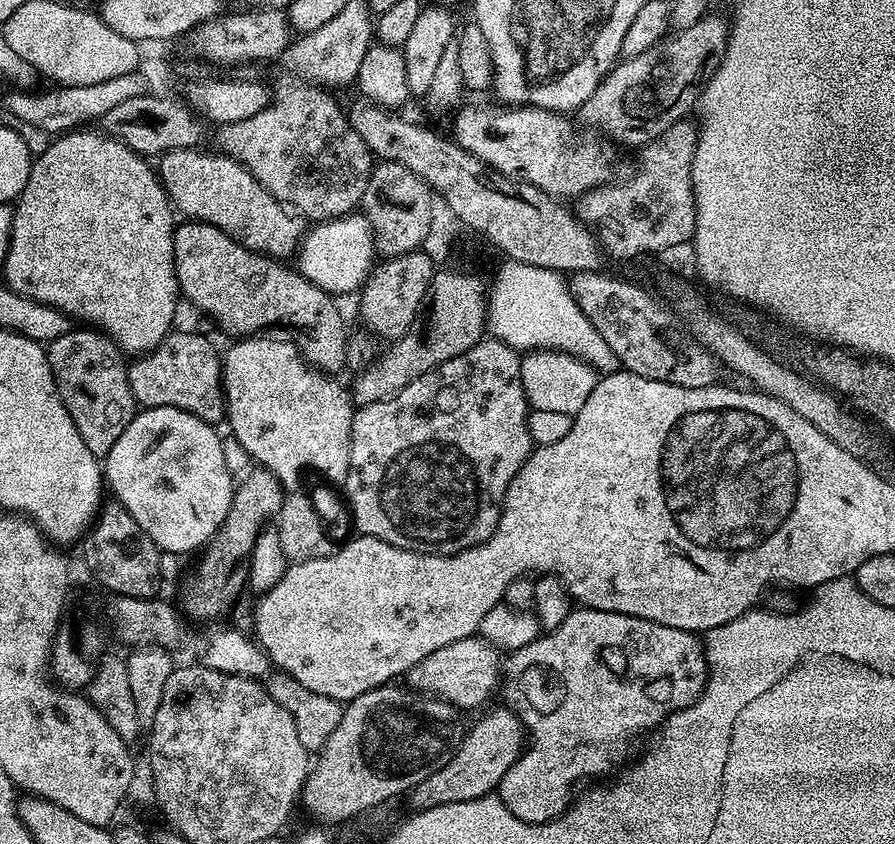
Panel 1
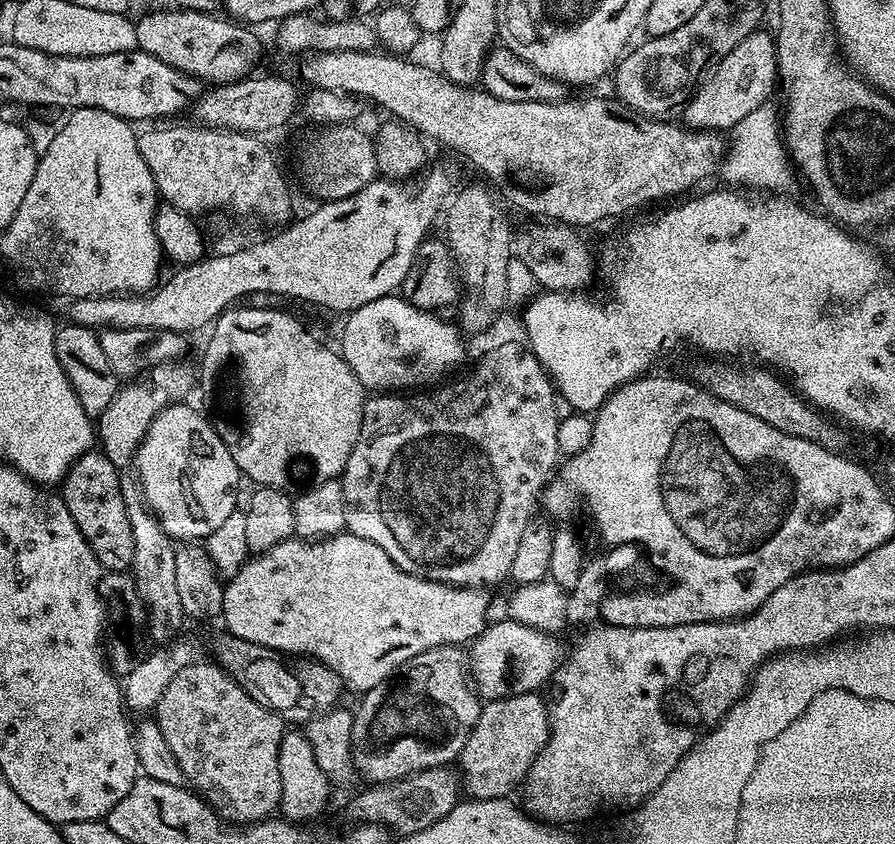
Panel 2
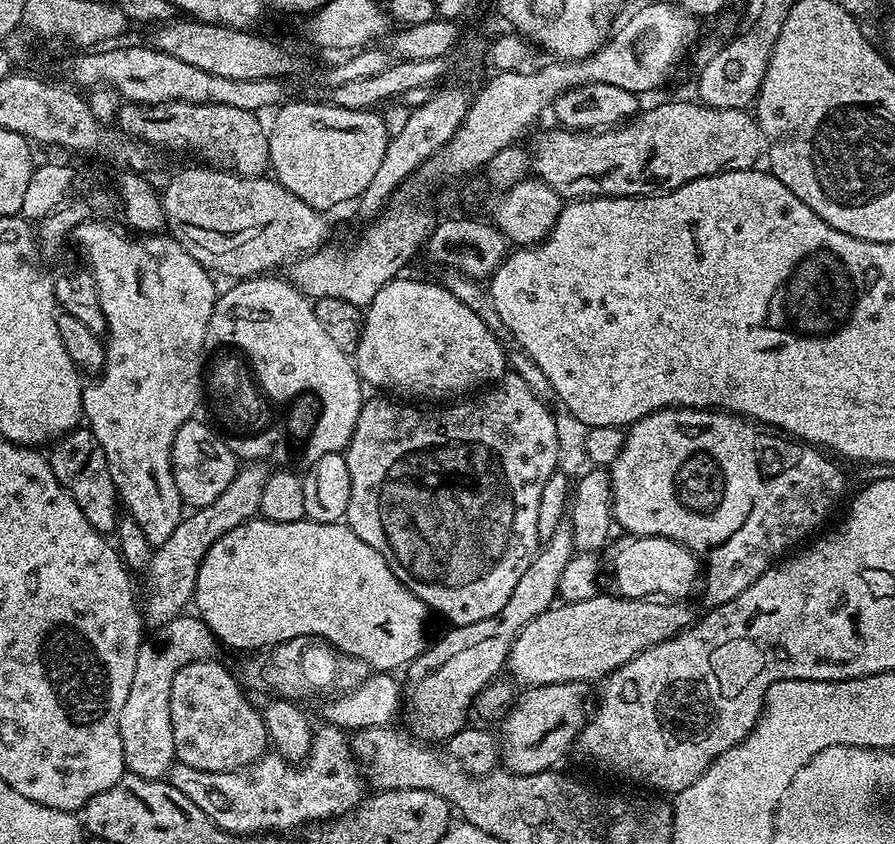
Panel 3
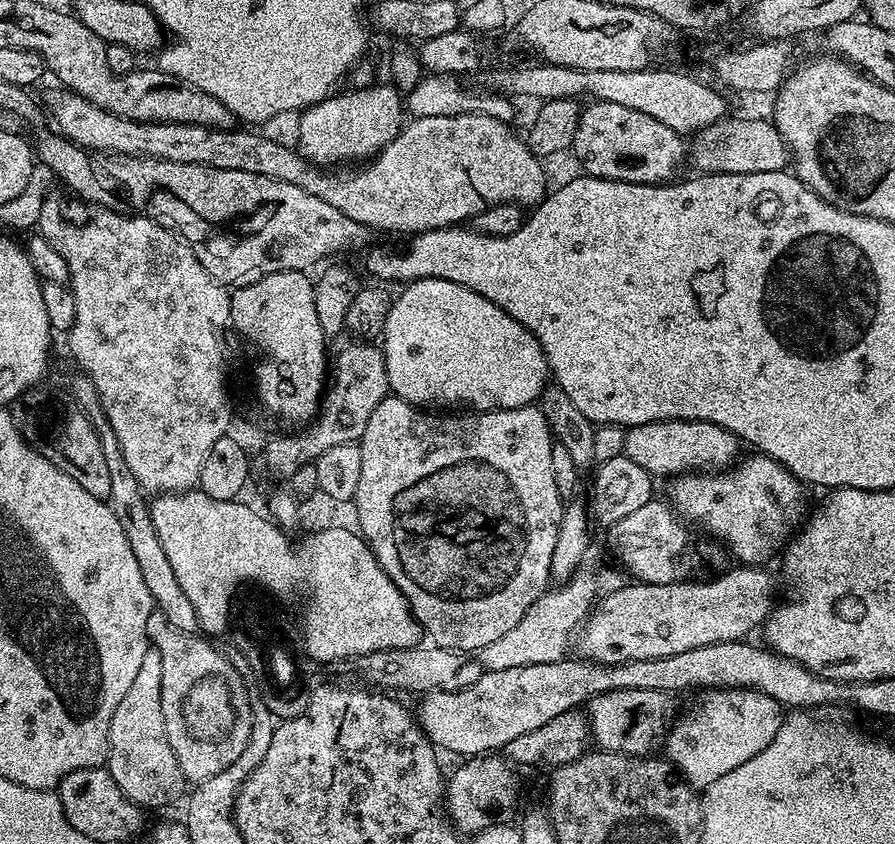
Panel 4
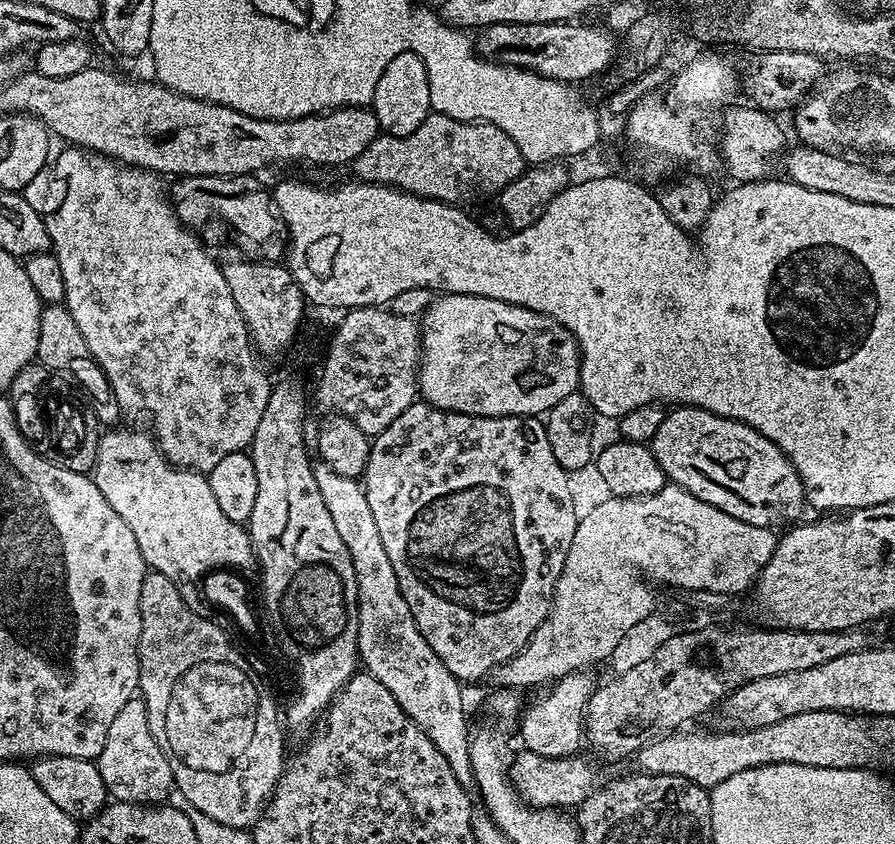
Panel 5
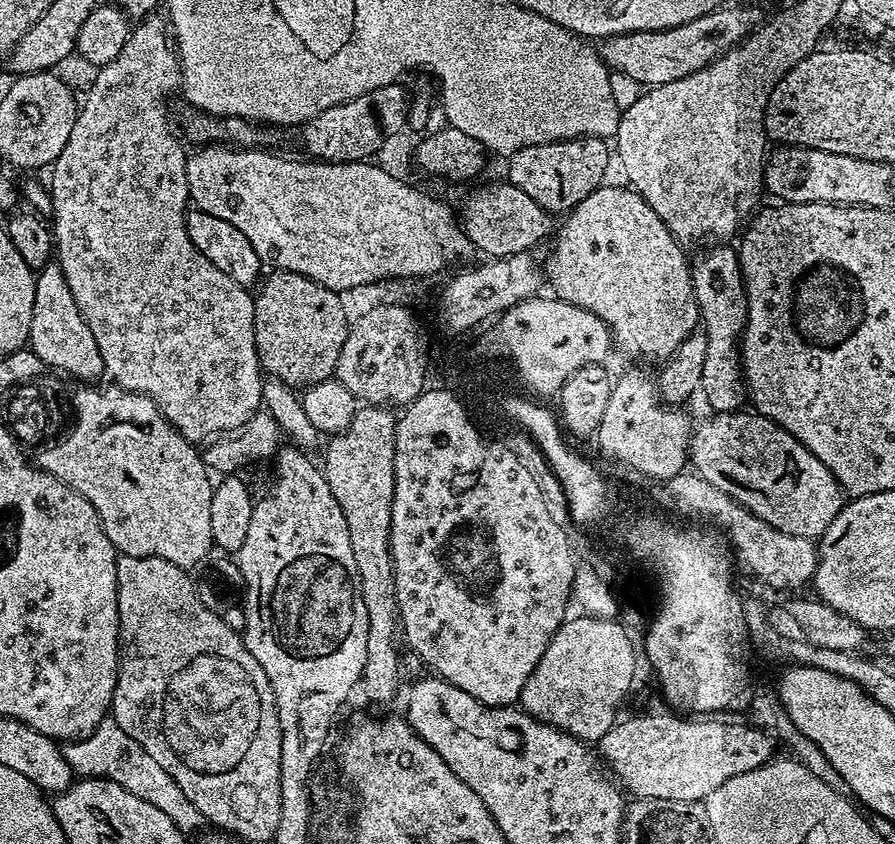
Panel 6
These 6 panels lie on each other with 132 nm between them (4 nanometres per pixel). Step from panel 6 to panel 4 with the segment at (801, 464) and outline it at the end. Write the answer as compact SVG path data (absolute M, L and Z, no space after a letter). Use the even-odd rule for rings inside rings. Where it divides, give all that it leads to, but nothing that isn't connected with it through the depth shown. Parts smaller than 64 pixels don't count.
M659 420L639 424L624 433L623 455L630 462L638 462L654 478L682 476L697 470L728 470L741 455L741 441L733 432L701 420ZM740 452L740 453L739 453ZM737 455L737 456L736 456Z

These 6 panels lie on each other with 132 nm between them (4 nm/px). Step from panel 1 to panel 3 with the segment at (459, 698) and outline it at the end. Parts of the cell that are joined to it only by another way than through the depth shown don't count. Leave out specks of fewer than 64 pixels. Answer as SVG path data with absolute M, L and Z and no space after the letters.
M597 594L594 598L586 598L582 602L574 602L569 604L567 602L557 603L555 606L547 608L542 614L538 614L538 618L534 618L528 623L525 628L520 631L518 638L512 644L512 653L508 655L508 663L506 665L507 671L513 672L518 679L526 683L526 686L539 686L541 684L578 684L581 682L597 682L603 681L612 673L616 668L621 668L626 662L630 662L634 657L639 655L640 652L644 652L647 648L653 648L655 644L661 644L679 635L680 632L685 632L688 628L691 628L694 623L694 617L692 612L687 608L687 603L684 602L669 602L663 598L647 598L636 599L634 597L622 597L617 594L609 594L610 596L604 596L604 594Z

